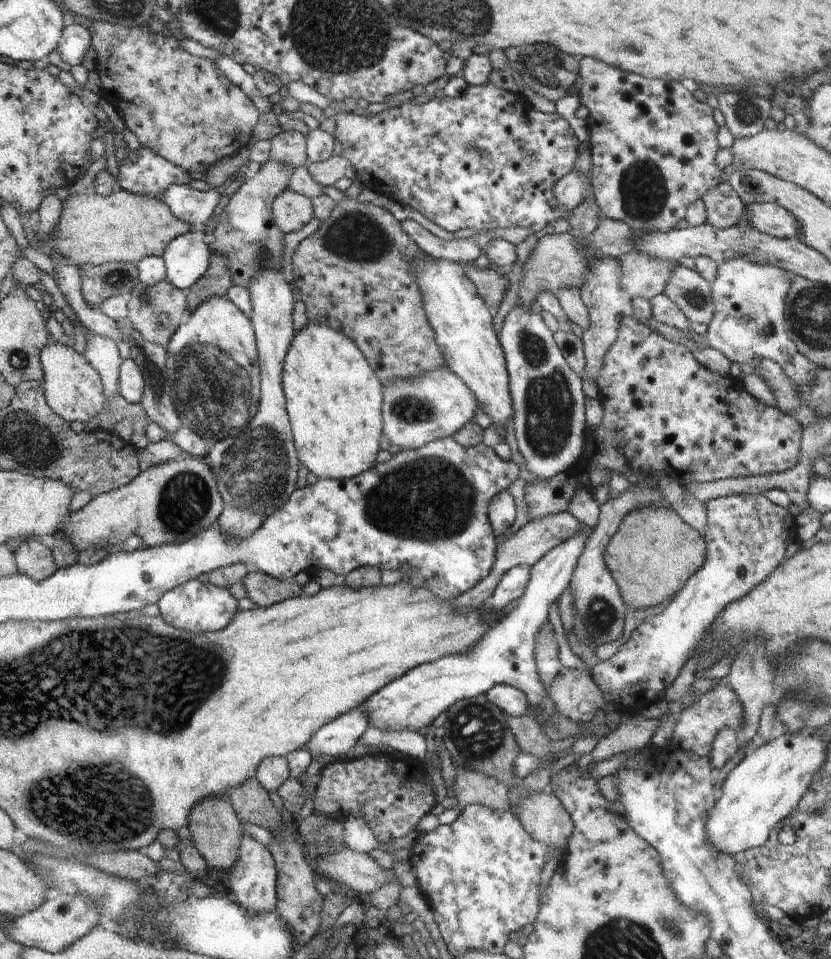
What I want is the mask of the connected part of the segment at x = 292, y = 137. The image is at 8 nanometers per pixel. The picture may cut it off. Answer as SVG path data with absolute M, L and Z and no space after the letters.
M281 131L271 139L270 159L292 165L294 169L308 161L307 137L299 131Z

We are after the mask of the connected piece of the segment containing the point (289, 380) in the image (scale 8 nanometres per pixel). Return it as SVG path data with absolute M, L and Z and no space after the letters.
M307 321L291 340L282 377L296 452L305 470L313 472L318 478L343 479L372 468L381 450L379 442L383 433L384 386L356 343L342 331Z

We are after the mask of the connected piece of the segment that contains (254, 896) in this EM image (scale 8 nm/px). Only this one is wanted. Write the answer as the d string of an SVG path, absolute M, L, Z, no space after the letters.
M244 836L239 848L238 862L230 870L230 890L234 896L234 901L251 915L262 915L277 910L276 900L279 900L279 880L276 880L276 869L268 848L264 848L263 844L252 837Z

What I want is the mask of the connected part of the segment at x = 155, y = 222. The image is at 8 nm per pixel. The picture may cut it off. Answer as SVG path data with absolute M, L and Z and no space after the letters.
M115 187L110 194L105 195L88 190L70 195L65 200L60 225L55 230L56 236L52 238L51 250L56 256L61 254L67 262L79 267L86 263L138 263L147 256L162 257L172 241L192 229L191 225L177 218L163 200L135 195L120 187Z

